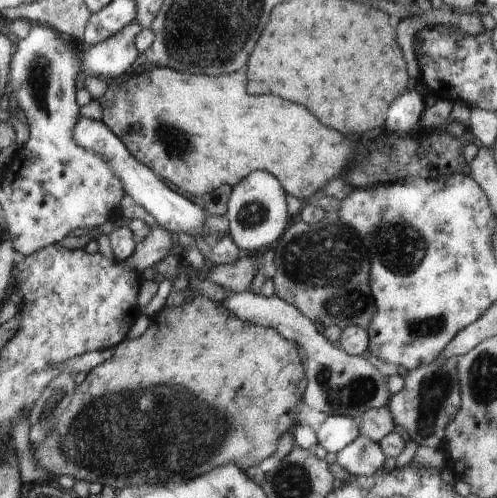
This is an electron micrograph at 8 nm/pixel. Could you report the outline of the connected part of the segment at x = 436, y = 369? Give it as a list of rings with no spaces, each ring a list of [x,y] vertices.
[[[457,358],[433,361],[429,365],[408,372],[403,372],[405,386],[400,392],[390,398],[389,410],[393,414],[393,422],[402,426],[410,436],[410,440],[418,446],[441,448],[445,439],[446,426],[454,421],[454,416],[460,407],[460,386],[458,386],[458,374],[456,372]]]

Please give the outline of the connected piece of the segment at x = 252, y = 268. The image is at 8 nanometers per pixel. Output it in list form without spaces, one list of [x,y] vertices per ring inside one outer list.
[[[245,254],[236,264],[214,265],[207,272],[207,280],[225,288],[227,291],[245,292],[257,274],[258,264],[252,256],[245,257]]]

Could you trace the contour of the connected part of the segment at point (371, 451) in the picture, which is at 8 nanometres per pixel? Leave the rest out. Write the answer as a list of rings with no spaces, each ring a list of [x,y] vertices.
[[[364,436],[350,442],[350,445],[336,454],[336,463],[350,475],[364,477],[374,476],[391,464],[384,457],[379,444]]]

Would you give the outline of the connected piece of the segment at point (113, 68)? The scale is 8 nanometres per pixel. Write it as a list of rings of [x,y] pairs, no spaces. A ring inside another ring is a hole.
[[[135,22],[124,28],[117,36],[91,45],[82,56],[83,71],[100,79],[122,78],[138,62],[138,34],[145,30],[141,23]]]

